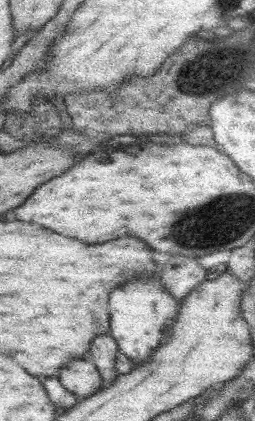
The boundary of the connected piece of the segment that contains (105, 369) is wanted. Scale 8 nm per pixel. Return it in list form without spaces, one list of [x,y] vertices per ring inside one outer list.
[[[97,336],[89,344],[89,352],[83,356],[83,362],[89,362],[101,376],[101,388],[111,386],[113,380],[117,378],[117,372],[115,372],[117,352],[119,352],[117,344],[111,336]]]

